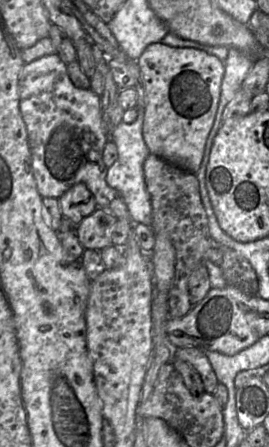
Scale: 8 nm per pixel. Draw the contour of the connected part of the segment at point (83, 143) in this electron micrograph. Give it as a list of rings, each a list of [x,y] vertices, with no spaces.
[[[57,53],[25,63],[19,73],[18,92],[39,194],[59,198],[74,184],[84,183],[98,207],[117,219],[131,221],[121,194],[106,182],[107,167],[102,154],[108,138],[103,128],[100,96],[90,88],[75,87],[69,78],[67,64]]]

